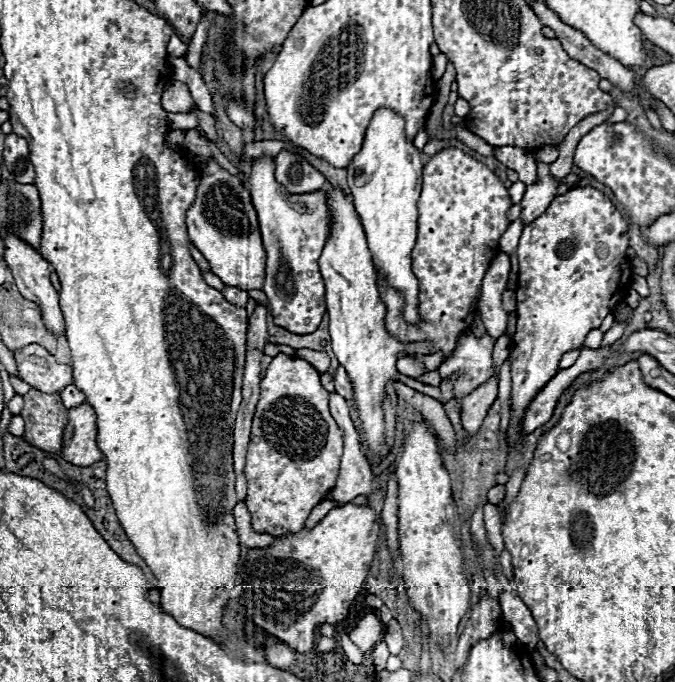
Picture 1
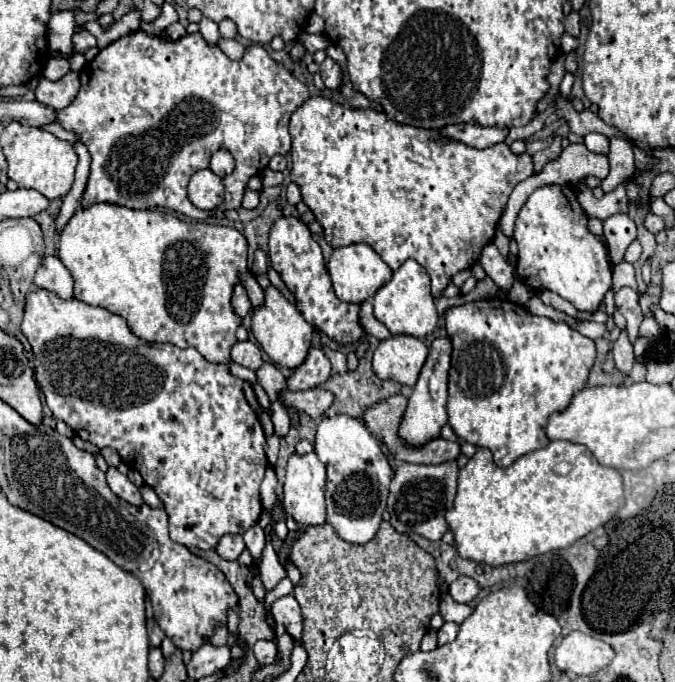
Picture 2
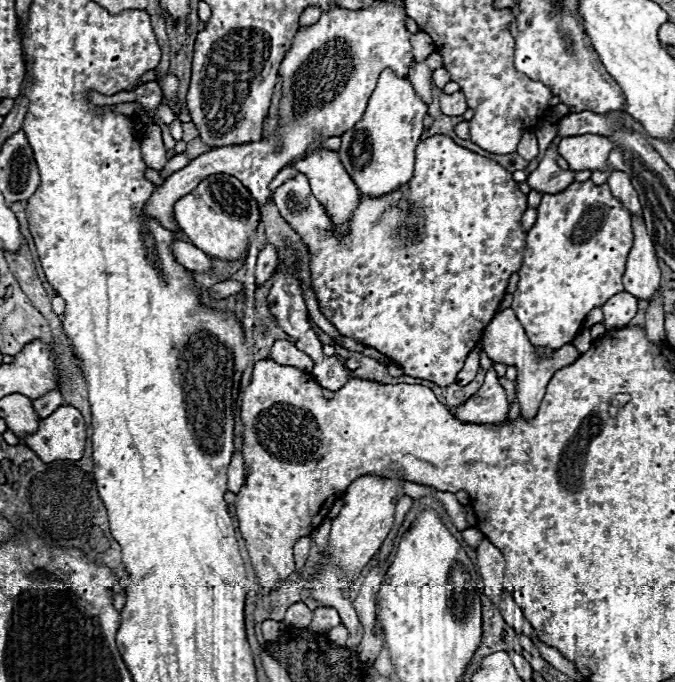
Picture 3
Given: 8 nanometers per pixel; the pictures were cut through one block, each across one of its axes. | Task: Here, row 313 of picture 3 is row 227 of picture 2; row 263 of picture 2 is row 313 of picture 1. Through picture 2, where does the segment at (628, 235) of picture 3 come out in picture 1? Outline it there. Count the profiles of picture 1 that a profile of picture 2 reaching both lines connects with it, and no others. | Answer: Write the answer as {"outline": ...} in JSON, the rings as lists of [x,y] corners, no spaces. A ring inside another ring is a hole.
{"outline":[[[572,188],[562,196],[556,196],[544,214],[524,226],[520,236],[520,244],[516,250],[516,258],[520,262],[520,278],[518,278],[518,326],[514,334],[512,346],[512,418],[506,430],[508,446],[518,448],[518,432],[520,418],[530,404],[530,400],[540,392],[540,388],[558,372],[558,362],[564,352],[578,350],[584,344],[588,330],[594,330],[602,324],[604,316],[612,312],[612,308],[622,302],[628,294],[628,284],[632,278],[630,262],[626,258],[630,242],[628,222],[614,208],[610,198],[596,188]]]}

